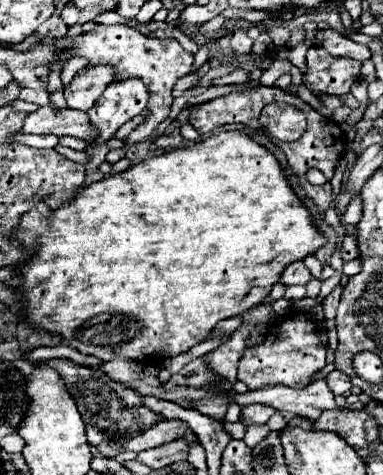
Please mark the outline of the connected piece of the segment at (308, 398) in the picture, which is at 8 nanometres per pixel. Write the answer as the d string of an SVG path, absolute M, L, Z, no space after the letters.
M319 378L299 390L289 388L285 384L263 386L259 390L249 390L245 394L237 394L235 402L241 408L259 402L259 404L271 406L279 412L289 412L293 416L307 418L311 422L315 422L321 416L321 412L337 408L337 404L333 400L333 392L329 390L325 378Z

